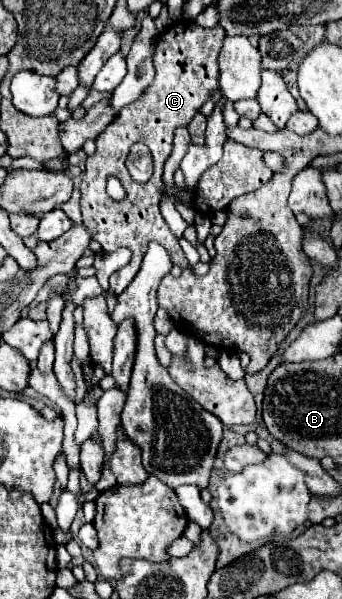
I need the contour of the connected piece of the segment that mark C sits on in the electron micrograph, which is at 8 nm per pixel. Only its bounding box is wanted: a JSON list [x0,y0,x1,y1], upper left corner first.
[81,20,225,294]

